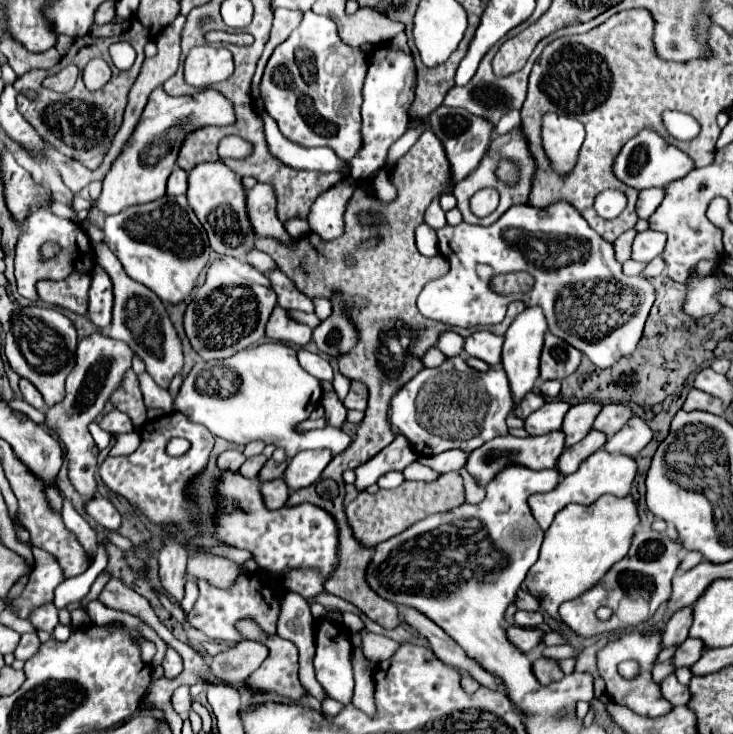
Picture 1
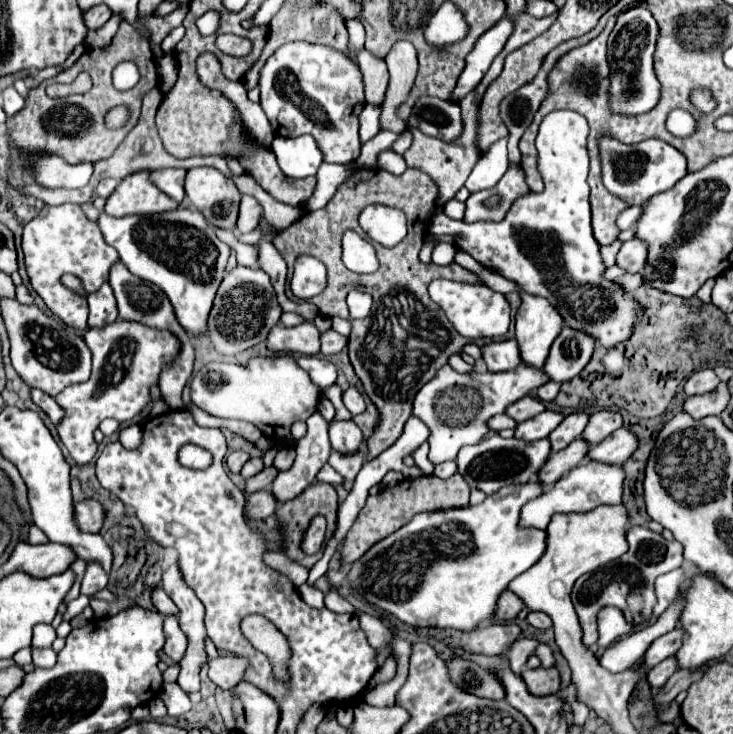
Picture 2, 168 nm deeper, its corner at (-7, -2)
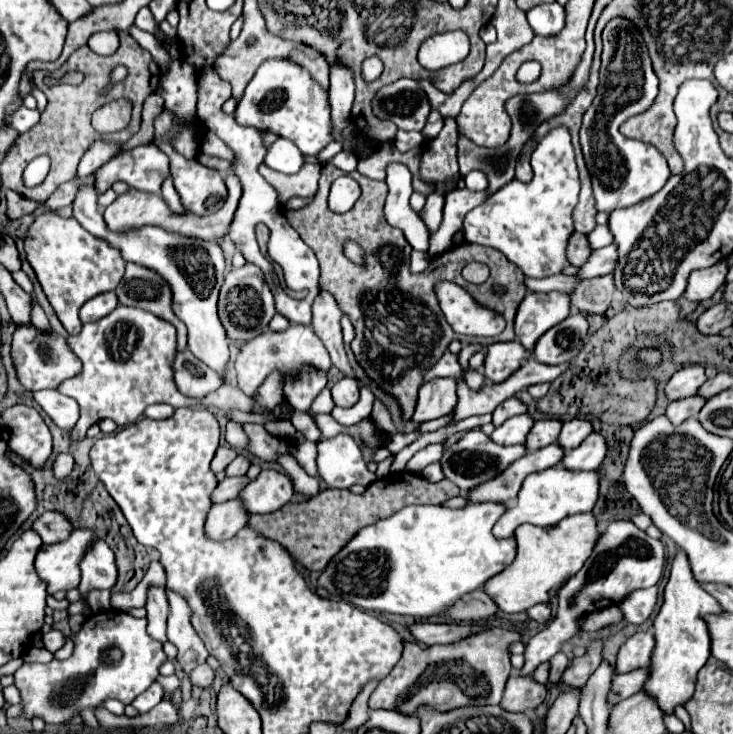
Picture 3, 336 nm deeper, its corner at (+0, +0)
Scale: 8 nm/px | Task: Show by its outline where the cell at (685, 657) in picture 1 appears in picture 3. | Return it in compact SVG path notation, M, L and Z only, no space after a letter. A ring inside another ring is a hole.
M640 668L640 670L634 670L634 672L628 672L628 674L614 674L612 678L612 688L608 692L608 704L614 706L618 704L620 700L624 698L630 698L632 694L640 692L644 682L648 678L648 670L646 668Z

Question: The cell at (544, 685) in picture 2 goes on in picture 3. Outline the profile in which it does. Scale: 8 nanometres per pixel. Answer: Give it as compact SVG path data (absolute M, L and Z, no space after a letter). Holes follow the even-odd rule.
M510 676L500 706L508 712L526 712L536 710L544 698L546 686L534 682L532 676Z

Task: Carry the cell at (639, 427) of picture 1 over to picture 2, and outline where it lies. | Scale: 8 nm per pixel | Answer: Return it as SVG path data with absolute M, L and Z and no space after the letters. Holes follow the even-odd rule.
M619 428L615 430L611 436L607 436L607 440L603 440L597 446L591 446L589 450L589 458L597 460L597 462L607 462L607 464L625 464L627 456L631 456L631 452L635 452L635 444L639 440L635 440L635 434L627 428Z

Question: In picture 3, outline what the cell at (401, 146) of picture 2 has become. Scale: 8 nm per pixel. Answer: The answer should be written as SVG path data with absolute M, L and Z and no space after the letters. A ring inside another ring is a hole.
M398 132L396 134L396 148L400 152L408 152L422 142L424 142L424 136L420 132Z

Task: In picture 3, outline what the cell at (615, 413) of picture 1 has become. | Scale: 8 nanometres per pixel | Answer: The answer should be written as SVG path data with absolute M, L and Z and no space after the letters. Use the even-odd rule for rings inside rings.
M572 418L572 420L566 420L562 424L562 430L558 434L558 446L562 446L564 450L572 450L576 446L580 446L580 442L592 434L592 426L586 422L586 420L580 420L580 418Z

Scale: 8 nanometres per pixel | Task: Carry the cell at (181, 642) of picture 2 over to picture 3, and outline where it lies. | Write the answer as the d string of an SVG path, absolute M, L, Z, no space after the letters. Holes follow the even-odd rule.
M150 586L146 598L148 610L148 634L160 642L166 642L166 618L168 618L168 598L164 586Z

